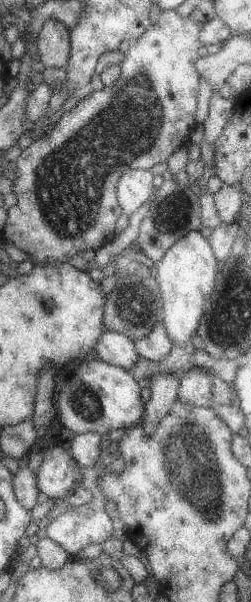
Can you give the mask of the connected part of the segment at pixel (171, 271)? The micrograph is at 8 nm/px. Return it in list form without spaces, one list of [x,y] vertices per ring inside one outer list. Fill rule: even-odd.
[[[188,232],[184,238],[176,240],[162,260],[156,266],[156,282],[160,288],[160,302],[162,302],[162,324],[166,328],[166,336],[172,340],[174,348],[186,346],[192,336],[196,334],[196,328],[200,324],[200,318],[206,310],[206,300],[214,292],[216,286],[216,270],[218,260],[214,258],[214,252],[210,248],[210,242],[200,236],[200,232]]]

